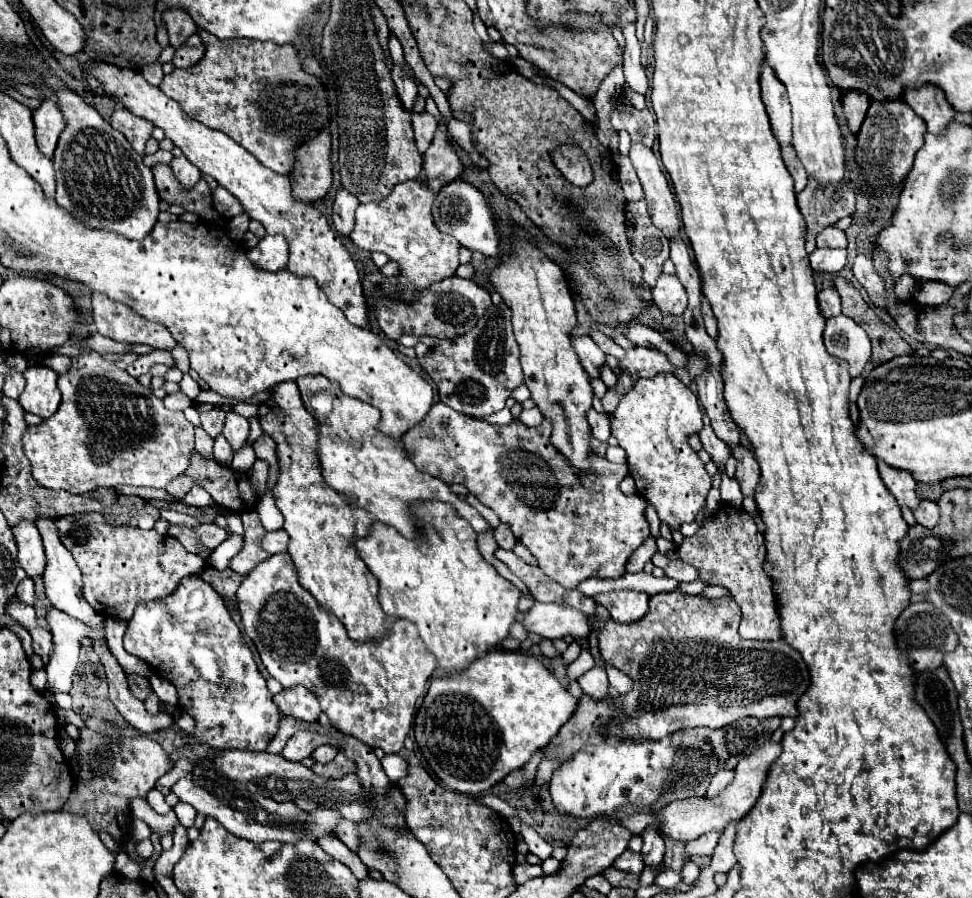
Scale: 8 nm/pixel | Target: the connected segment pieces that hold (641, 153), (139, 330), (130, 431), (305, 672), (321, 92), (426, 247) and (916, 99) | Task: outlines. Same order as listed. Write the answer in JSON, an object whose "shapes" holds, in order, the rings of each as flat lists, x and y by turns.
{"shapes":[[[632,144,630,160,644,188,650,218,668,240,674,240,674,236,680,232,682,222,678,218,678,206,674,194,670,192,668,180,662,174,658,158,644,144]],[[92,294,92,308,94,328,102,336,126,344,148,344,154,350,176,348,176,340,166,326,138,316,132,308,114,302,104,294]],[[90,352,90,354,82,354,80,358,72,360,72,368,58,376,58,390,62,392,62,402,60,408,54,416,42,420,38,426,28,426,24,436,22,436,22,448,26,458,30,460,32,466,32,478,50,490,66,490,72,494,86,494,92,492,96,488,116,488,120,484,128,484,128,486,138,486,138,488,166,488,166,484,174,478,180,476,182,472,186,472,186,468,190,466,190,456,194,454,194,426,184,418,182,412,172,412,168,410,162,400,158,400,150,388,144,388,138,384,136,378,132,378,126,370,120,370,114,362,108,362,104,358,100,358,100,354]],[[274,554,270,556,268,560,264,560,262,564,258,564,240,584,238,592,236,592,236,600,238,600,238,610,240,610,240,616,242,616,242,624,244,624,244,630,246,634,252,638,258,654,260,654,260,660,262,664,266,666,266,670,270,672,272,678,276,678,284,688,292,688,292,686,306,686,310,692,316,694,322,710,328,714,330,718,330,724,338,730,344,730,348,734,354,734,358,740,362,740,364,744,372,746,372,748,382,748,386,754,398,754,400,748,404,746,404,738,406,734,410,732,410,726,414,722,414,714,416,714,416,700,422,696,426,684,428,684,428,678,432,676,434,668,436,668,436,660,434,660,434,654,428,652,426,644,422,644,422,638,418,636,418,630,414,628,414,624,410,624,408,620,398,620,394,622,394,626,390,628,390,632,384,636,384,640,366,640,366,642,358,642,358,640,350,640,346,630,342,628,342,622,332,614,332,612,326,612,326,608,318,608,318,602,310,596,310,592,306,592,300,584,298,584,298,574,296,574,296,568,292,564,292,558,290,554]],[[200,30,198,32,206,54,204,58,186,70,174,70,164,76,160,90,166,96,174,96,174,100,182,106,182,110,194,120,216,128,228,134,234,142,242,144,256,160,264,162,264,166,276,170,278,174,290,174,290,166,294,162,294,148,304,140,310,140,328,120,328,98,326,88,320,78,306,74,296,56,296,48,292,44,278,46,274,42,258,42,258,40,218,40,216,36]],[[408,180,404,184,398,184,392,194,380,202,380,204,360,204,356,210,356,226,350,234,352,242,358,248,364,248,368,252,384,252,392,262,400,268,400,282,398,282,398,294,400,300,406,300,412,304,418,300,420,292,424,292,430,284,454,276,458,262,458,250,460,244,448,236,438,232,432,220,432,202,434,192,420,186,416,180]],[[926,84,920,90,906,90,904,100,928,124,930,134,940,134,946,130,946,124,954,120,952,106,946,102,942,90,932,84]]]}

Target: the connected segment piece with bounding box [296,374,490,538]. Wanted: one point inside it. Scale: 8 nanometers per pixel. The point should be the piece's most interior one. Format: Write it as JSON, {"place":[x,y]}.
{"place":[356,460]}

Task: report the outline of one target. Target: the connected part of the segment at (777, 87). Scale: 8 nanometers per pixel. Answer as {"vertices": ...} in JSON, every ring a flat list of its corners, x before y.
{"vertices":[[768,62,762,64,762,100,772,124,774,138,780,146,788,146,792,142,792,116,790,116,790,102,786,100,786,88,776,78,774,70,768,66]]}

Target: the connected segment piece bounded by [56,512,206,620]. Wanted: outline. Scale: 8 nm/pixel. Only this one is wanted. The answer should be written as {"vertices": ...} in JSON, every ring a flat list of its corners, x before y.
{"vertices":[[96,512,56,518,56,528,58,528,62,544,74,556,78,568,82,570,86,602,104,618,116,616,122,620,130,620,138,602,156,600,156,598,164,598,164,596,172,594,184,576,198,574,206,566,206,560,202,556,186,552,186,548,172,536,160,536,160,534,156,534,156,530,140,530,140,528,132,528,132,526,116,528,116,526,110,526,104,520,104,516,96,514]]}

